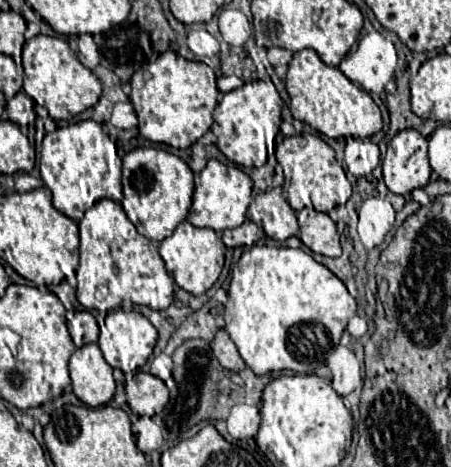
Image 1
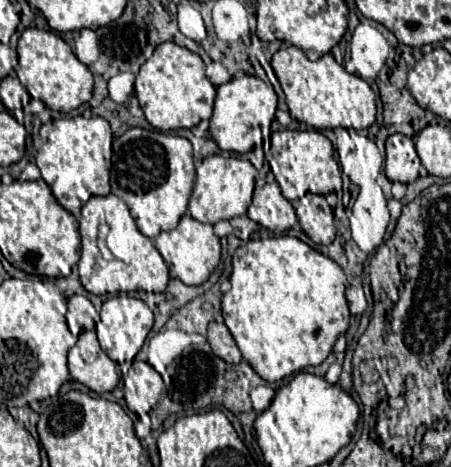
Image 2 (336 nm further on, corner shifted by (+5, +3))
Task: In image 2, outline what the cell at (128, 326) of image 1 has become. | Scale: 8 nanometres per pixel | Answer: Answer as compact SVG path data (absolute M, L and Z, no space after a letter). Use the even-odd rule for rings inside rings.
M121 292L118 296L114 296L114 298L108 298L102 304L100 318L102 318L104 325L102 322L98 322L95 330L102 350L110 359L118 362L120 366L126 364L126 362L130 364L134 360L134 356L140 352L140 348L142 348L148 332L152 330L154 323L153 312L150 312L150 308L142 300L138 300L138 298L128 293Z

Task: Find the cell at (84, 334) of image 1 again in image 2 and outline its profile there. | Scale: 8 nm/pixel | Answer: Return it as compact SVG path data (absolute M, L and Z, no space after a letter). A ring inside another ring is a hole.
M74 295L68 299L66 322L69 330L78 336L83 330L95 330L99 318L92 302L84 296Z

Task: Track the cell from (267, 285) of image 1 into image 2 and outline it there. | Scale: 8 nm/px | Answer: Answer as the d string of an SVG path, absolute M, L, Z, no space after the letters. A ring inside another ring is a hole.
M272 236L250 240L232 256L232 288L222 296L222 316L242 358L264 380L278 382L306 366L318 366L328 358L338 334L346 332L350 320L346 284L346 274L332 258L312 250L298 238Z

